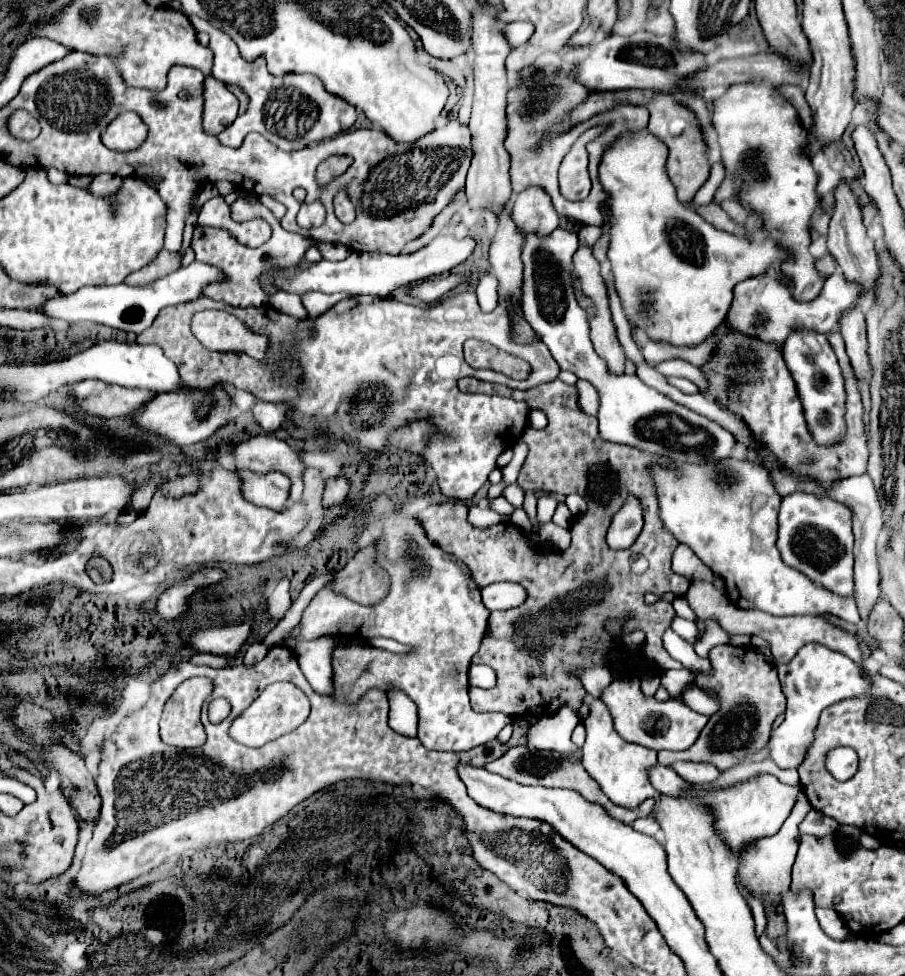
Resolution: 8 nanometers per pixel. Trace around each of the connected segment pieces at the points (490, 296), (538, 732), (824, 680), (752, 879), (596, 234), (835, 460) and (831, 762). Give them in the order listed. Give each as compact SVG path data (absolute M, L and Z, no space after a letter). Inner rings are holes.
M489 275L481 277L475 293L483 311L493 311L497 307L497 281L491 281Z
M563 705L555 715L543 717L529 729L529 745L537 749L553 749L559 753L579 753L579 747L571 741L571 733L579 723L579 715L573 707Z
M809 643L801 647L799 653L789 663L785 665L775 663L775 665L779 671L783 693L787 697L787 711L785 711L785 721L781 723L781 727L773 731L767 749L771 751L773 761L781 769L797 769L803 763L813 743L813 733L815 733L821 711L843 699L867 695L871 689L871 681L861 677L861 667L853 663L849 657L845 657L843 653L831 651L819 643Z
M799 795L795 809L791 811L787 821L775 835L761 837L739 851L739 883L747 893L751 893L763 903L765 915L767 915L765 933L773 943L777 943L779 939L787 935L787 919L783 913L783 893L789 889L789 883L791 883L791 865L795 861L799 837L801 837L799 821L803 819L803 813L807 813L807 809L811 809L811 803L805 799L805 795Z
M583 225L581 233L579 233L579 241L593 245L597 239L601 237L601 227L593 227L593 225Z
M721 325L717 329L721 333L721 341L717 345L717 351L709 365L703 369L709 375L711 381L711 393L709 399L717 401L725 409L741 415L745 423L753 429L755 437L771 449L771 453L779 459L781 469L771 473L771 479L775 483L775 489L781 497L801 489L805 493L813 493L817 497L825 497L823 487L827 483L833 483L835 479L845 479L849 475L863 475L867 467L867 435L865 435L865 423L863 423L863 405L861 405L861 393L857 389L857 381L849 363L849 357L845 353L845 343L839 333L829 333L829 341L839 357L839 365L845 375L845 387L847 387L847 437L843 443L833 447L819 447L815 441L811 441L811 433L807 431L803 407L795 391L795 383L791 373L785 367L781 349L775 345L753 341L751 337L743 337L737 333L731 333Z
M837 747L826 757L826 769L838 781L850 779L858 769L858 755L850 747Z

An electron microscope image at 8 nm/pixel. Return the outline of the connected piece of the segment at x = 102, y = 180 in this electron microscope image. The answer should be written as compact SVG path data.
M97 175L93 177L93 183L91 183L91 191L95 195L111 195L111 193L117 193L121 185L121 179L117 175Z

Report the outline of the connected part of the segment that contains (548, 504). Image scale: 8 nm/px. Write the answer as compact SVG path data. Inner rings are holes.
M545 494L537 499L537 520L539 523L551 521L553 513L557 509L557 499L553 495Z

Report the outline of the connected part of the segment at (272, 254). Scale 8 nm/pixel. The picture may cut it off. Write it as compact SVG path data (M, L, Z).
M253 195L251 197L251 219L257 217L257 203L259 203L259 217L265 219L273 233L271 233L271 239L265 241L265 245L257 247L257 249L251 249L251 247L245 247L245 245L237 245L237 239L233 239L229 233L223 233L223 229L203 229L203 227L195 227L193 231L193 251L195 251L195 259L197 261L205 261L205 263L211 263L215 267L219 267L223 271L223 275L227 277L227 281L223 281L221 285L207 285L205 289L205 295L211 297L211 299L217 299L217 301L225 301L233 307L249 307L249 305L265 305L269 301L269 295L261 289L259 285L259 277L261 273L265 271L283 271L287 267L295 267L309 245L317 245L323 253L323 259L335 259L335 261L341 261L345 259L351 251L345 247L345 245L335 245L335 243L317 243L313 239L303 239L301 235L297 233L289 233L281 227L281 223L275 219L275 215L265 207L261 205L261 201Z

